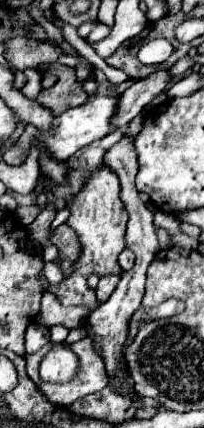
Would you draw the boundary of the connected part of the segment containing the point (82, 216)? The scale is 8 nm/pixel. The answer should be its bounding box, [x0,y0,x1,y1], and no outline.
[48,165,128,311]

